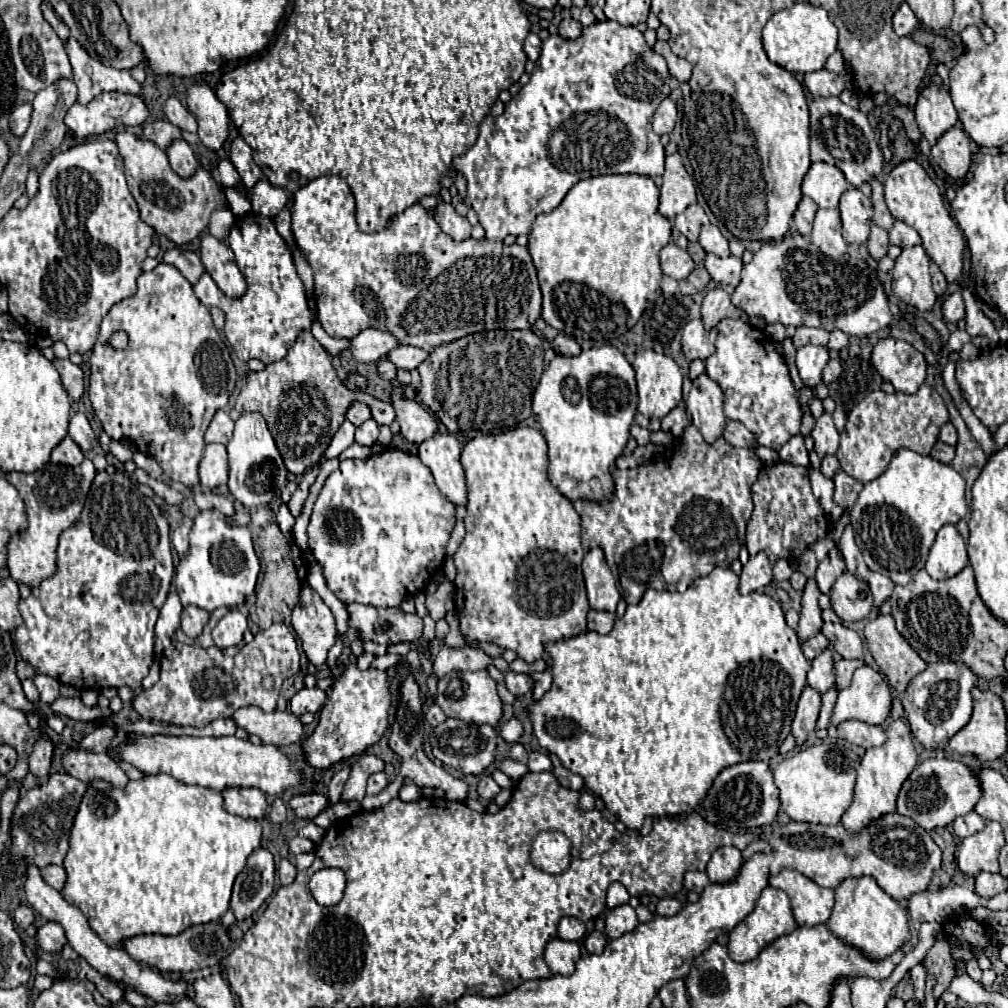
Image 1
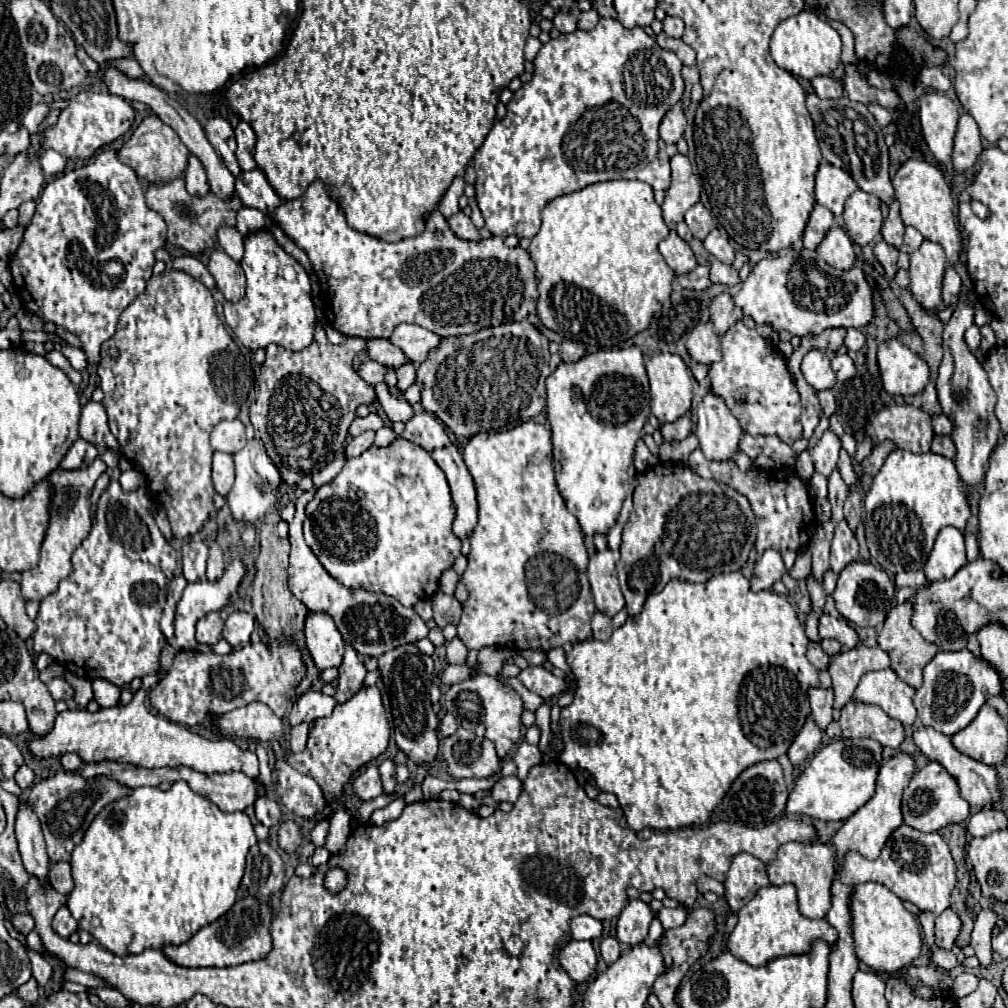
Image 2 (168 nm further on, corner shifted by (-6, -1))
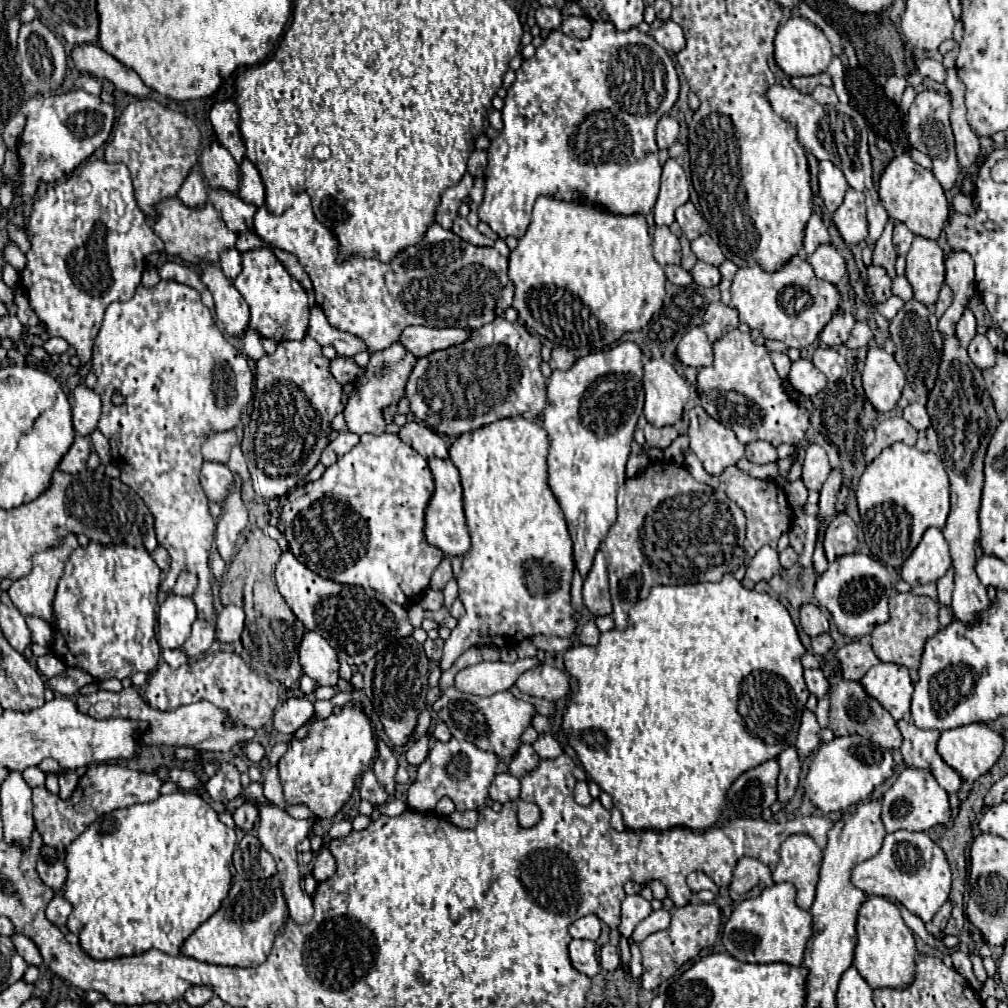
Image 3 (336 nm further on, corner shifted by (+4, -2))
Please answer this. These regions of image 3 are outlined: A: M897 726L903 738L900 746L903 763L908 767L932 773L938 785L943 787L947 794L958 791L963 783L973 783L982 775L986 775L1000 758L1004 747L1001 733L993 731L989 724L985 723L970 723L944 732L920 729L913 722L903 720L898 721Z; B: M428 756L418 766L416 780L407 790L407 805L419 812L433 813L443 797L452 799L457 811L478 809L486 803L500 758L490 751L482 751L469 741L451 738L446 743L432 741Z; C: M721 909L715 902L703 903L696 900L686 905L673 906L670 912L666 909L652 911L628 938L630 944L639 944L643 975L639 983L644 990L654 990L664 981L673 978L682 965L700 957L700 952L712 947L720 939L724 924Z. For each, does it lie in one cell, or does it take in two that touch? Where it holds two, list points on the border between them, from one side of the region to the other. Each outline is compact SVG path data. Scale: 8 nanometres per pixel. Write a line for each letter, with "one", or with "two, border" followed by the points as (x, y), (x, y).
A: two, border (941, 732), (936, 743), (937, 753), (963, 782)
B: one
C: two, border (670, 912), (670, 922), (666, 928), (648, 934), (638, 943)

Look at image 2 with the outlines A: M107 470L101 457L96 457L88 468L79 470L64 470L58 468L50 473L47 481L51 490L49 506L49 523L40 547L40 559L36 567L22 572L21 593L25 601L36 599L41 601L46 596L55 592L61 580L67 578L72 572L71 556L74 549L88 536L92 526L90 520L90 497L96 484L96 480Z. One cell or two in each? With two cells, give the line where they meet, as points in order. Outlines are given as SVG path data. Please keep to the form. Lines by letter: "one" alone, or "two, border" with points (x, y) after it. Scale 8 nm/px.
A: one

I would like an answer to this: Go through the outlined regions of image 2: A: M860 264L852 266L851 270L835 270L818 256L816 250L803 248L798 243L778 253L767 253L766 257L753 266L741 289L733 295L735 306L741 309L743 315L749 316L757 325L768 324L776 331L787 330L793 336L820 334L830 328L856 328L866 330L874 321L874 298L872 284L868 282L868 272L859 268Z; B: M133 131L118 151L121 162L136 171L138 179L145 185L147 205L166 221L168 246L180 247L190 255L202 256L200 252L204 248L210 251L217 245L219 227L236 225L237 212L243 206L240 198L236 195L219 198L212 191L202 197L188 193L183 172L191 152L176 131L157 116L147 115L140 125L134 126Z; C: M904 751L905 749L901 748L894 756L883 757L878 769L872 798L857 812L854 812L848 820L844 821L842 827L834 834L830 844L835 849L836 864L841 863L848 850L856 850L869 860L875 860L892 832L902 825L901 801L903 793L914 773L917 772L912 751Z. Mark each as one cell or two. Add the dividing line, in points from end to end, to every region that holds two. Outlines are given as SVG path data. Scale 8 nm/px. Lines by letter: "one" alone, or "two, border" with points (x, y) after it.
A: one
B: two, border (182, 175), (171, 177), (162, 182), (148, 182), (145, 185)
C: one

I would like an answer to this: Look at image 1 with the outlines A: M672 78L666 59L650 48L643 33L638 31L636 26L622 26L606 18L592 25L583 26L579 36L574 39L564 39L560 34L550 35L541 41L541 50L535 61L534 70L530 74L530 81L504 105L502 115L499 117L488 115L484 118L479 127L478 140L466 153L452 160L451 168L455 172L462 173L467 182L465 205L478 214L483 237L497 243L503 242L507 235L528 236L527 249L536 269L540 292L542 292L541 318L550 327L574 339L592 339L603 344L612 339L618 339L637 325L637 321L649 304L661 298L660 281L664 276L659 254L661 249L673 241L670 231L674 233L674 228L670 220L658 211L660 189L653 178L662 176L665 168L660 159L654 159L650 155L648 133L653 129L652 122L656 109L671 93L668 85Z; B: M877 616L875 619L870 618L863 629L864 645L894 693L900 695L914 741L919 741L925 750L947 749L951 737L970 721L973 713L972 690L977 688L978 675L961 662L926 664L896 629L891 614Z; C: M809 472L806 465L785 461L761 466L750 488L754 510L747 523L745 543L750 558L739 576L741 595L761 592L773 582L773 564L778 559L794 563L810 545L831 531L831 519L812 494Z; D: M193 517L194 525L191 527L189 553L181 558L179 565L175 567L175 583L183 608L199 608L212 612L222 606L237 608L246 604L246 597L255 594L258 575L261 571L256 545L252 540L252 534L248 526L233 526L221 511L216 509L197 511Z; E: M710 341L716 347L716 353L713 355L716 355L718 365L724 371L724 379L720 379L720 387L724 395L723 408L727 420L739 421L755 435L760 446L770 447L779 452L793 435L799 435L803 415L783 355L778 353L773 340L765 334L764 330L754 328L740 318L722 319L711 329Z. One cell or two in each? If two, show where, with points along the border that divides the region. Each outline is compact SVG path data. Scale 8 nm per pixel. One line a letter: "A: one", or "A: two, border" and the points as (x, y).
A: two, border (652, 178), (634, 173), (584, 178), (551, 211), (541, 213), (533, 221), (528, 236)
B: two, border (927, 664), (907, 685), (901, 695)
C: two, border (750, 556), (759, 550), (763, 550), (773, 563)
D: one
E: one

